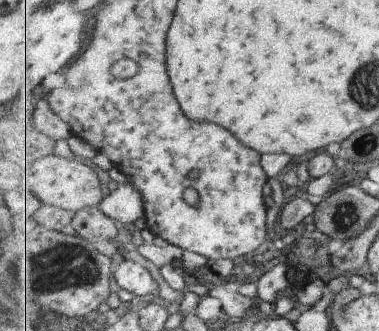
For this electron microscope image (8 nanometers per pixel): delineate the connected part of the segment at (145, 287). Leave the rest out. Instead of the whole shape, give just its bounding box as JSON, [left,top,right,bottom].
[115,261,159,296]

